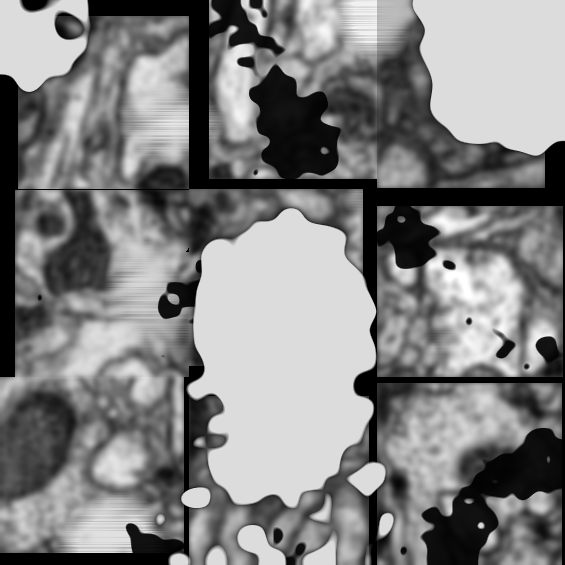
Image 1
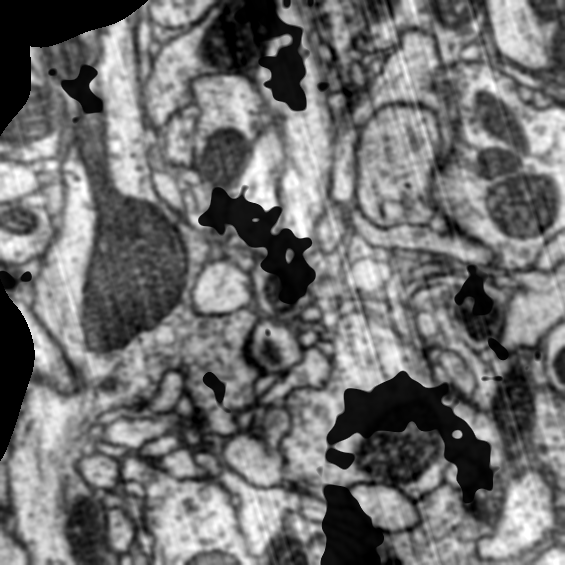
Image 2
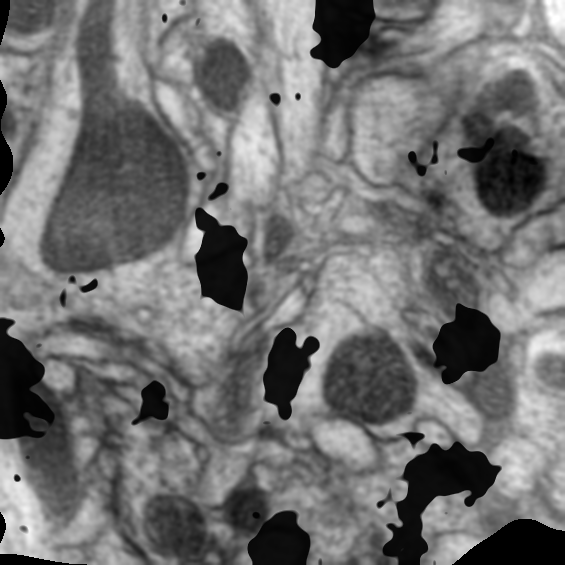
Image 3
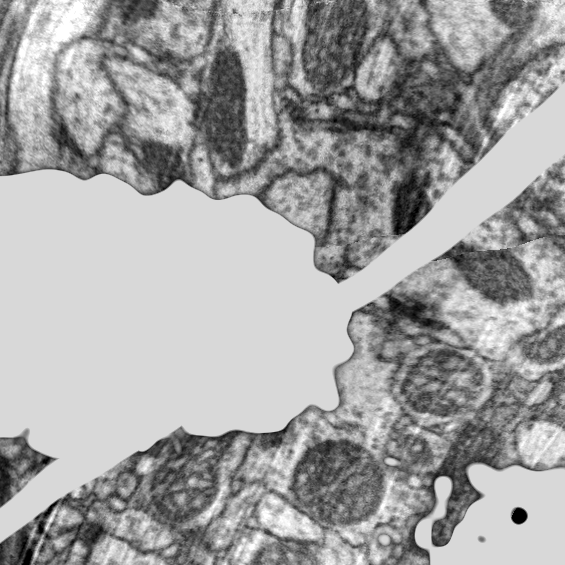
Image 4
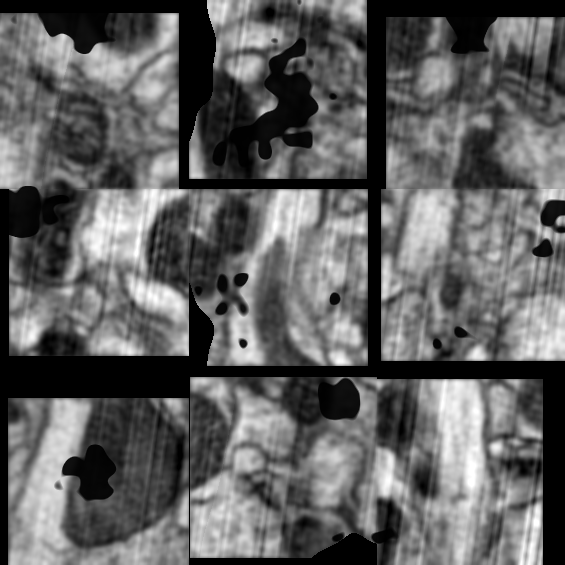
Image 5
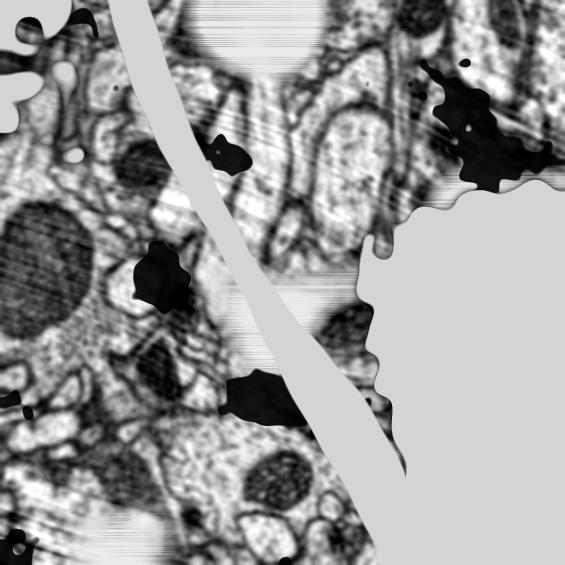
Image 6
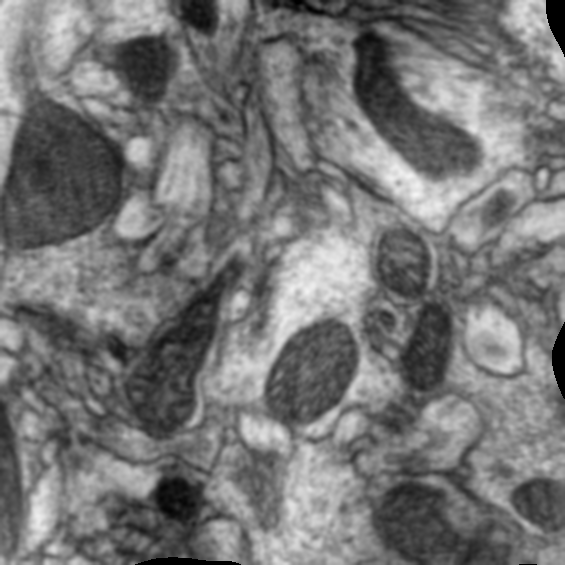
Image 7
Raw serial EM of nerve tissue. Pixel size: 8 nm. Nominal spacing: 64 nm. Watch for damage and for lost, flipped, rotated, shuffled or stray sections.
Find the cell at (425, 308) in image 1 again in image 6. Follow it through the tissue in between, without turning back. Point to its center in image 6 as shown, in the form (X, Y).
(4, 504)

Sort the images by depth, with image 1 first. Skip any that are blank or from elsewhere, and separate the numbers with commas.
1, 6, 2, 3, 5, 7, 4

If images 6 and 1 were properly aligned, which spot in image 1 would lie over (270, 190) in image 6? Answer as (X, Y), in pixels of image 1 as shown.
(255, 17)

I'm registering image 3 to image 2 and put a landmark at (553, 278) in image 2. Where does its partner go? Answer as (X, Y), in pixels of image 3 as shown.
(525, 272)

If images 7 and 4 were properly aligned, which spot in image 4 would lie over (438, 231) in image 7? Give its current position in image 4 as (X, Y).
(498, 358)

